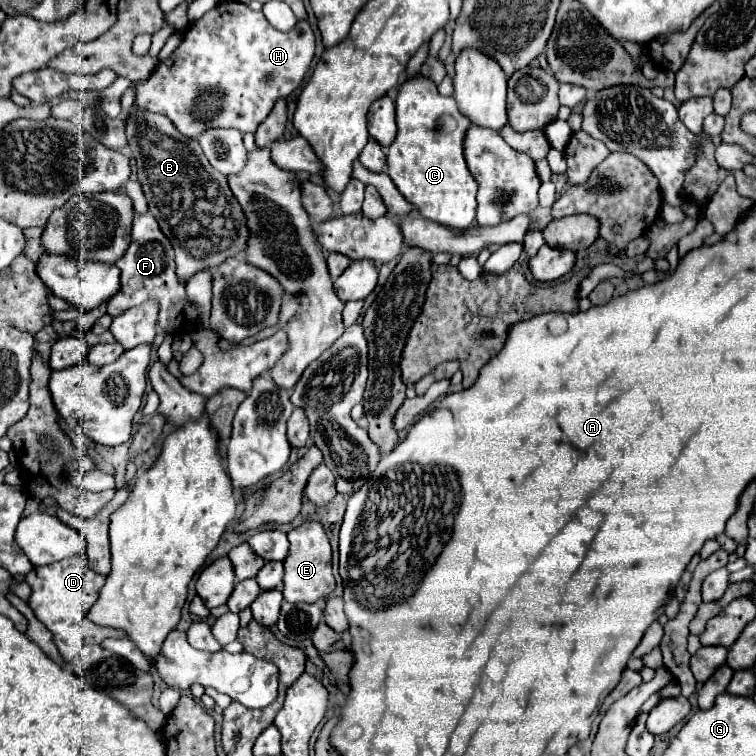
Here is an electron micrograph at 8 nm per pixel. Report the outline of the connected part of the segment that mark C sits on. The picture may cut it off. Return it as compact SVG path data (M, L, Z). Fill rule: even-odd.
M416 77L400 85L398 99L396 99L396 123L398 123L398 137L388 147L388 175L404 195L408 203L412 203L422 217L440 223L450 229L468 229L476 217L476 180L468 167L462 153L462 141L470 121L458 111L456 101L452 97L442 97L436 85L430 79Z

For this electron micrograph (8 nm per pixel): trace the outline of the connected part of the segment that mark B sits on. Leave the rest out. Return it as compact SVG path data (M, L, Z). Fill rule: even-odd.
M134 109L130 119L126 121L126 135L130 139L130 151L138 159L138 179L140 179L144 195L148 199L150 213L158 221L160 221L160 213L162 213L162 221L166 223L166 227L162 223L160 229L164 233L170 233L168 239L172 241L172 247L178 247L178 249L174 249L178 275L188 279L196 271L210 269L210 265L202 265L202 257L216 255L216 253L230 249L236 239L238 239L236 243L240 247L240 253L236 253L236 255L242 255L246 241L248 241L246 217L242 213L242 207L234 199L234 195L226 183L226 177L222 173L216 173L216 169L212 169L212 165L208 165L208 159L202 155L202 149L198 147L198 143L194 139L180 135L178 129L164 115L142 113L138 109ZM212 209L216 209L216 221L212 217L208 217L208 213ZM176 241L180 245L176 245ZM184 249L188 253L184 253ZM192 255L198 259L194 259Z

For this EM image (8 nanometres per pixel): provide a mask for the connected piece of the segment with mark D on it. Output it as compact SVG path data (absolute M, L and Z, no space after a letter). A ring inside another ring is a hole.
M78 553L76 557L68 557L68 559L56 561L52 565L34 567L24 577L24 581L32 587L32 595L28 601L30 607L34 609L38 619L52 631L54 643L66 665L74 663L74 659L78 657L80 647L84 643L102 643L108 637L112 637L112 639L122 637L122 633L116 629L98 627L92 621L88 621L88 613L90 613L92 605L96 603L106 577L88 567L86 553Z

